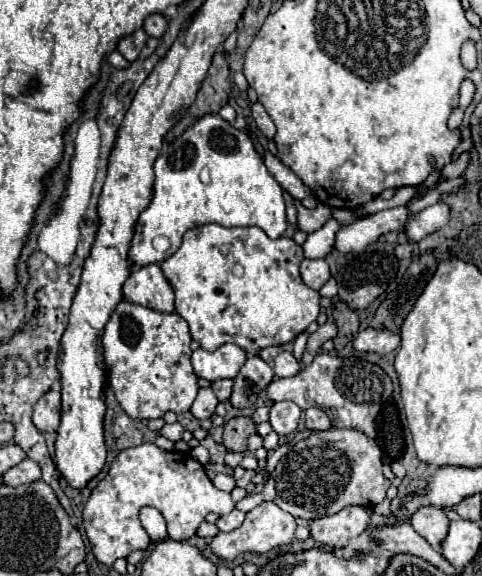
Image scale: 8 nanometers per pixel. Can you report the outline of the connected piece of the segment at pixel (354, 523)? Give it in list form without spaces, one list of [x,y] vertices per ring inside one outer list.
[[[346,506],[338,514],[316,518],[310,524],[310,536],[322,546],[344,548],[350,538],[360,536],[368,528],[370,508]]]

